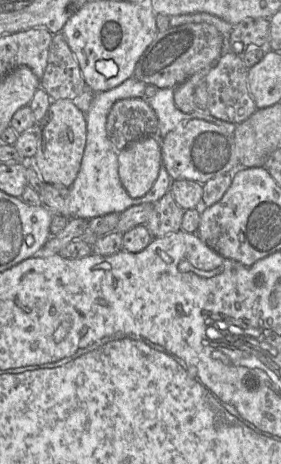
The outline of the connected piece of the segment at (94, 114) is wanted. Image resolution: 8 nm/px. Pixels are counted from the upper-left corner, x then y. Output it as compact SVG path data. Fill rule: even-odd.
M131 77L120 85L103 92L94 94L93 100L85 114L87 136L80 170L69 187L68 213L70 218L92 218L109 213L122 213L131 206L142 203L156 203L170 191L172 178L162 164L152 188L142 197L132 198L122 185L119 176L118 152L108 139L106 133L106 120L113 104L126 98L143 98L147 84Z

